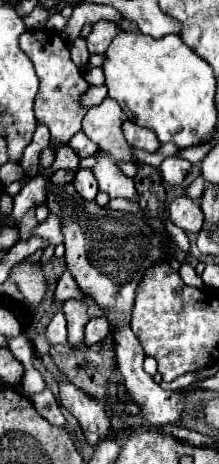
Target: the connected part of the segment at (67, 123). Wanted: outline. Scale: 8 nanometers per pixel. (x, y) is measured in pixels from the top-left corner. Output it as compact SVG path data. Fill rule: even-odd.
M34 29L26 31L20 37L20 49L30 57L34 63L36 75L40 79L40 89L36 95L36 119L38 123L48 125L50 129L50 141L58 139L62 143L68 143L68 139L80 131L80 123L86 115L86 107L82 105L82 95L92 87L84 75L82 69L72 61L70 57L70 45L64 43L64 39L56 33L50 33L48 29Z

